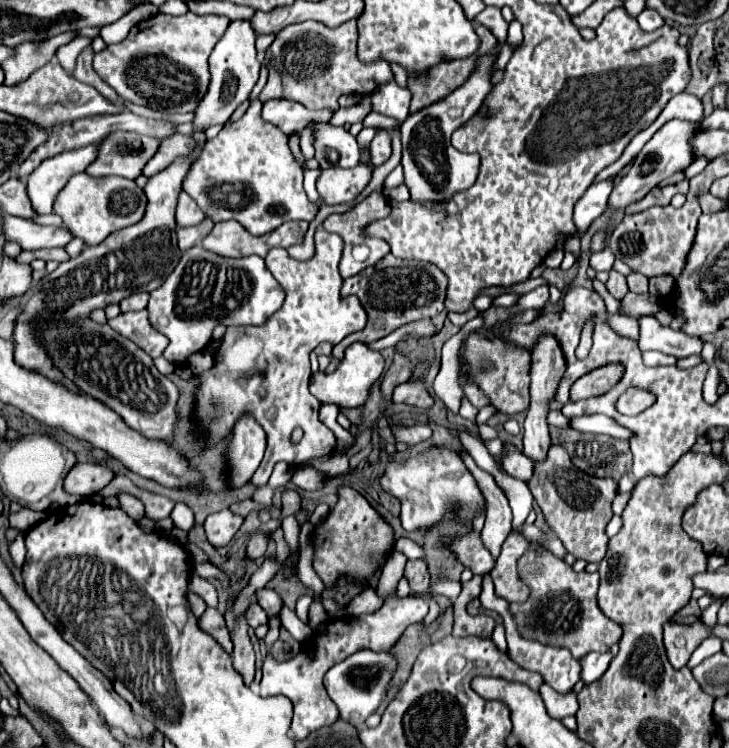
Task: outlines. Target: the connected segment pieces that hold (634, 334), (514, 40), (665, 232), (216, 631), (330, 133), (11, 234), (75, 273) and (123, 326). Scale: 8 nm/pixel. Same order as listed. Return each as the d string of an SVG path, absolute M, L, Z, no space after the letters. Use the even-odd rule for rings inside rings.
M609 314L609 324L611 324L621 336L639 340L639 320L637 320L637 318L619 316L619 314Z
M516 19L509 24L507 43L512 47L518 47L523 41L522 26Z
M701 190L687 192L687 202L679 210L673 206L655 206L633 216L625 216L609 238L609 248L613 250L615 258L623 260L633 272L641 272L647 278L659 274L671 274L677 278L685 266L687 252L697 232L697 220L701 216L699 194Z
M207 608L207 612L199 618L199 626L209 634L213 636L223 648L225 652L233 652L233 642L229 638L229 632L227 632L227 626L225 626L225 620L223 616L215 610L215 608Z
M311 124L311 128L315 130L315 158L321 168L355 168L359 164L359 144L345 128L329 124Z
M5 216L3 226L7 240L19 242L23 250L65 248L73 240L73 234L63 226L39 226L33 220L17 216Z
M195 132L193 140L197 147L188 157L177 158L168 168L149 178L144 192L149 200L145 218L125 230L117 230L107 236L97 246L87 246L77 258L71 258L51 274L47 274L39 290L29 298L23 312L17 318L13 340L15 340L15 360L23 368L37 370L51 380L61 382L61 372L53 366L47 352L35 338L35 330L41 318L81 318L89 316L95 308L105 308L107 304L119 304L123 298L135 292L153 292L157 290L169 272L179 264L181 250L175 236L175 204L181 192L181 184L191 164L197 160L202 148L199 144L206 141L206 134Z
M147 310L121 312L117 318L111 318L107 322L113 330L117 330L125 338L133 340L137 346L141 346L153 358L161 356L169 344L169 340L149 324Z

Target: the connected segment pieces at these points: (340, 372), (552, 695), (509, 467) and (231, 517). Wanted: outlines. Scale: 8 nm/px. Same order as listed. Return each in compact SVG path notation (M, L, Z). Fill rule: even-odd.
M355 342L345 350L345 356L335 372L312 374L309 390L321 403L337 404L341 408L359 408L365 406L373 384L383 376L383 372L385 372L385 358L375 350L369 350L363 342Z
M543 684L539 688L541 698L545 702L547 714L551 718L565 718L565 716L575 716L579 710L579 702L577 702L577 694L575 692L567 692L567 694L559 694L553 688L549 688L549 684Z
M507 444L505 448L507 448L507 456L503 458L505 472L521 482L529 482L533 476L533 462L523 452L519 452L515 446Z
M221 510L209 514L207 520L203 522L203 528L213 546L225 546L231 542L231 538L235 536L241 524L243 524L243 516L237 516L231 510Z

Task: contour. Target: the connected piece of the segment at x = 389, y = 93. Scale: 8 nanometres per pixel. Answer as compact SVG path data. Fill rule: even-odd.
M391 80L389 84L381 84L381 88L377 88L377 92L373 94L373 110L401 122L409 116L409 102L409 88L399 86L395 80Z

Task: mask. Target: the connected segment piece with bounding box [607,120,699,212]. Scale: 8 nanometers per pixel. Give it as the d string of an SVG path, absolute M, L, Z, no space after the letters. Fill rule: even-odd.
M671 120L667 122L661 130L657 130L653 134L653 138L643 146L643 150L637 154L635 162L631 164L631 170L621 178L621 182L613 188L611 196L609 196L609 204L607 210L615 212L615 210L625 210L629 204L641 200L649 190L653 190L661 180L669 178L675 172L683 172L691 162L693 162L693 154L691 154L691 136L699 130L699 124L691 124L691 122L683 122L683 120Z

